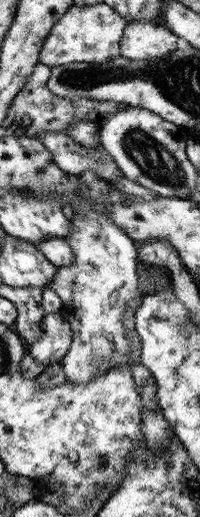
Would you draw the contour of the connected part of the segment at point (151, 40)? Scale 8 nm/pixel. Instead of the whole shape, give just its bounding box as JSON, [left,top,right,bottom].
[120,21,178,60]

